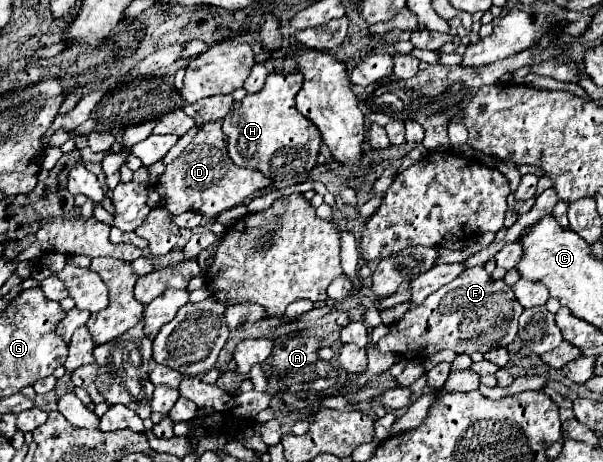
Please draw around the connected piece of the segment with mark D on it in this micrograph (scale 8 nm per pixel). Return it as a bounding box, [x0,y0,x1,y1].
[158,122,272,220]

